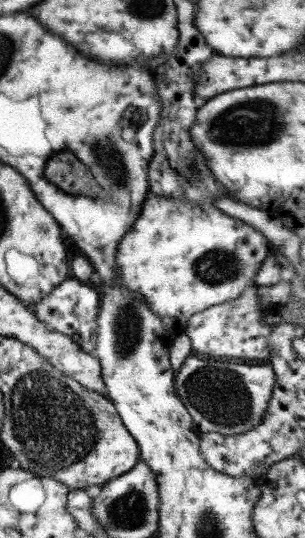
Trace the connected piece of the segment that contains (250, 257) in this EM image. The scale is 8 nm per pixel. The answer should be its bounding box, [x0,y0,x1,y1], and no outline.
[116,192,274,332]

